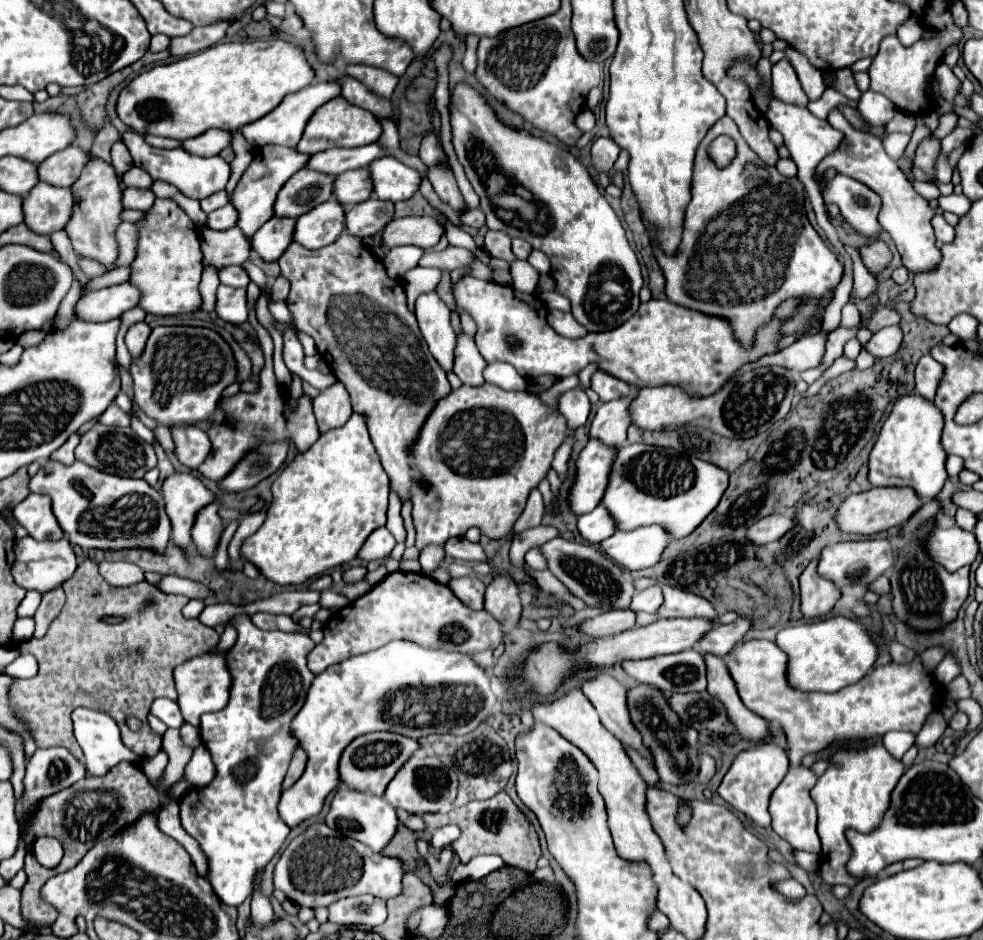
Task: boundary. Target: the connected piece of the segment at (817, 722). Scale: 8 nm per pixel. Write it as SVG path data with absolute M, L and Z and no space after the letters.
M743 640L733 646L733 650L727 654L727 670L737 686L737 692L743 700L743 704L755 712L757 716L773 722L777 720L781 728L787 734L789 740L789 760L791 766L799 766L801 758L805 754L815 754L821 748L837 742L837 740L847 740L847 738L869 738L869 736L883 736L889 730L909 730L909 732L919 732L927 714L933 712L939 706L939 694L941 686L935 682L931 674L927 674L921 668L919 658L911 664L887 664L879 666L873 672L869 672L865 678L861 678L857 684L851 684L835 694L823 694L823 692L799 692L789 688L785 680L785 662L787 656L777 648L775 642L769 640Z

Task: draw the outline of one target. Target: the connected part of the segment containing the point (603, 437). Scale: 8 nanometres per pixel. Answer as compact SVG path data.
M633 390L631 396L627 396L627 400L615 400L615 402L601 404L591 422L589 438L595 438L609 448L621 448L625 444L625 436L629 428L627 404L635 398L635 392L637 390Z

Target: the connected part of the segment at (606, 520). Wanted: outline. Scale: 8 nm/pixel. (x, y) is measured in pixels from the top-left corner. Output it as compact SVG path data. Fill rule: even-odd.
M597 506L593 512L579 516L577 528L579 534L591 544L599 544L617 530L615 524L611 524L611 516L607 516L607 510L603 506Z

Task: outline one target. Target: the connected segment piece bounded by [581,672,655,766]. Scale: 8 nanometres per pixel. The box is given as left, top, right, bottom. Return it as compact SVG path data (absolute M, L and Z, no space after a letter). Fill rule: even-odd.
M601 672L597 680L585 682L581 690L595 706L603 726L613 732L613 736L621 744L633 748L639 756L647 758L655 766L653 752L649 750L649 746L645 746L641 732L631 722L627 708L627 690L609 672Z

